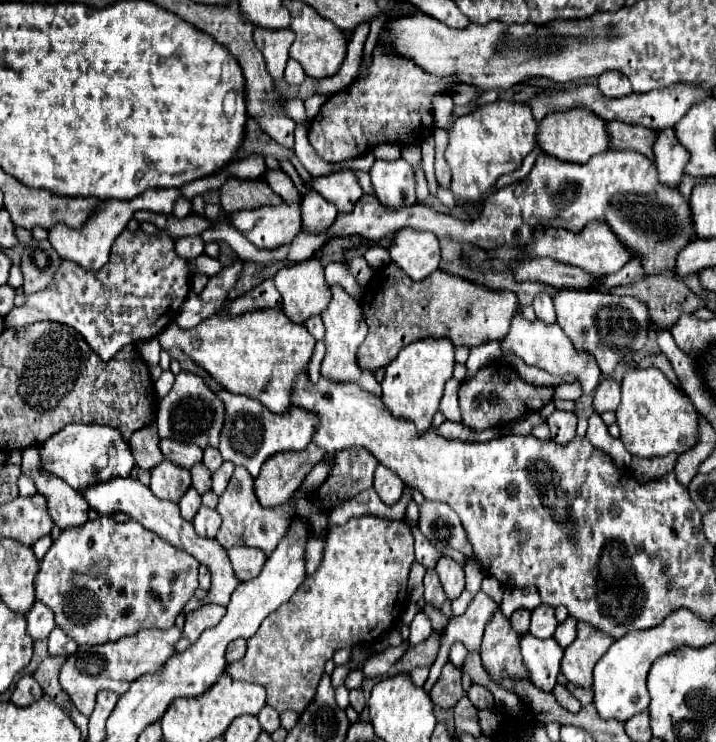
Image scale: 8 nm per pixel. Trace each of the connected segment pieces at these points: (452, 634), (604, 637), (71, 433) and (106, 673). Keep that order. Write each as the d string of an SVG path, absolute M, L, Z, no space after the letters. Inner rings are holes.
M479 592L479 596L475 596L471 600L467 612L463 616L459 616L459 620L449 622L449 626L443 632L443 640L441 640L437 660L431 666L428 679L423 686L427 692L431 691L439 679L441 668L443 668L445 658L447 658L447 652L449 652L449 648L455 640L463 640L469 650L475 650L475 652L479 650L487 616L491 616L491 612L495 612L495 608L497 608L497 604L493 600L489 600L483 592Z
M587 622L577 624L577 638L571 646L565 648L561 662L561 672L573 684L581 688L593 686L593 666L609 650L615 638L603 630L593 628Z
M69 424L41 446L37 446L41 458L41 470L49 476L65 480L71 488L85 490L95 484L103 484L115 476L129 476L135 468L135 460L127 442L115 432L115 428L99 424Z
M171 626L167 630L151 628L151 630L139 630L135 636L123 636L117 642L97 644L97 646L79 646L75 654L67 656L67 662L63 664L59 672L59 684L69 694L75 708L91 716L95 706L95 694L99 690L113 690L117 694L125 694L141 674L157 672L167 658L175 654L173 644L179 640L181 630L177 626Z

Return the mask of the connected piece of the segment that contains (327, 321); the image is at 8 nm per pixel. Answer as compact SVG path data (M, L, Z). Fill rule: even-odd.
M331 286L331 302L321 312L321 318L327 328L325 338L323 338L327 352L325 352L325 358L321 364L321 374L327 376L329 380L335 380L335 382L355 382L361 388L373 392L375 396L381 396L381 386L377 384L373 372L361 372L361 368L357 366L357 360L355 360L359 344L367 336L367 324L365 324L363 310L361 310L359 302L353 300L341 286Z

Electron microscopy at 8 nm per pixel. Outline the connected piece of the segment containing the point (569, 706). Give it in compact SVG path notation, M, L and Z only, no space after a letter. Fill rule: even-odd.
M561 684L555 686L553 696L557 698L557 702L559 702L565 710L569 710L569 712L573 712L573 714L577 714L577 712L581 710L581 704L579 704L579 702L573 698L573 694L569 694L569 690L567 690L565 686L561 686Z

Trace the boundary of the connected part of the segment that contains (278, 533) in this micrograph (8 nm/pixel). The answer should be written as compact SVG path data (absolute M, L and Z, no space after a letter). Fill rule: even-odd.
M235 468L231 482L227 486L227 490L219 496L219 504L217 510L223 516L223 524L215 536L215 540L219 542L221 548L229 550L233 546L251 546L251 548L261 548L265 552L265 556L271 556L271 552L277 548L279 540L287 534L293 518L301 518L307 522L309 534L315 538L319 536L325 528L327 528L327 512L315 508L313 504L315 496L305 496L305 498L291 498L289 502L277 506L277 508L263 508L255 496L255 480L253 476L245 470L245 468Z

